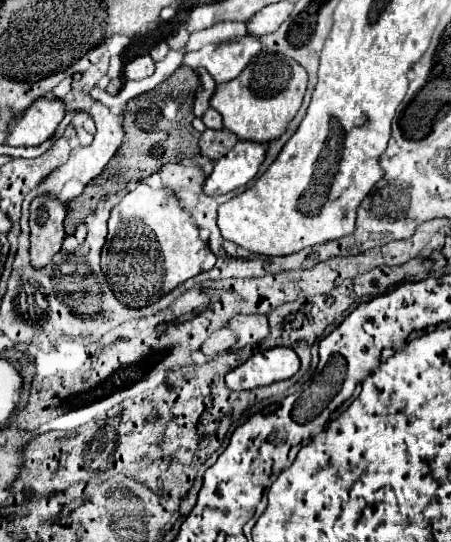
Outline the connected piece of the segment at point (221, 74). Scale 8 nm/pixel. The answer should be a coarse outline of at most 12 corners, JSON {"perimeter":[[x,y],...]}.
{"perimeter":[[256,36],[188,52],[182,66],[234,80],[260,52]]}

